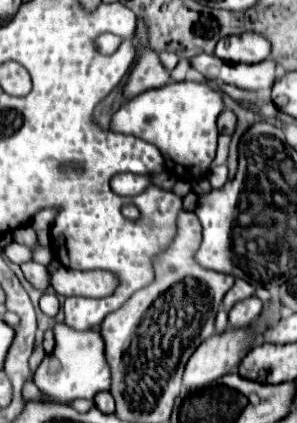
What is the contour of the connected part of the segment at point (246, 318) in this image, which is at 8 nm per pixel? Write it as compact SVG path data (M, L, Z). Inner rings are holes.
M248 297L240 303L236 303L228 313L230 315L230 327L232 329L244 329L244 327L252 325L260 317L260 311L262 311L262 301L258 297Z

